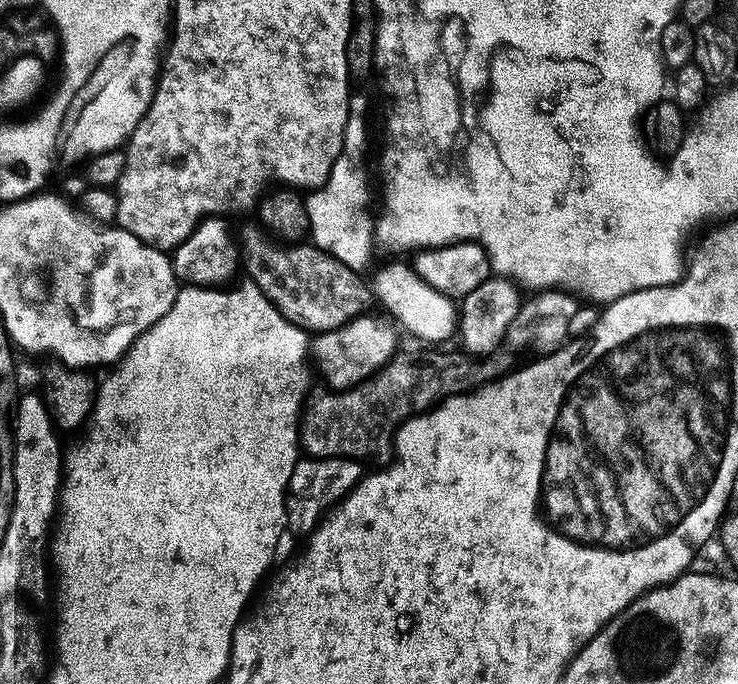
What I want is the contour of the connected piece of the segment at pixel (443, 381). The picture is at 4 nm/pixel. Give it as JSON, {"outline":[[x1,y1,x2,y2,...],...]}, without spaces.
{"outline":[[457,350,457,352,428,351,432,352,408,352,405,356,397,355,375,374,367,376,361,384,355,384,352,388,324,390,321,396,313,395,305,403,300,417,300,442,303,451,309,457,344,456,348,460,363,461,364,456,373,456,376,460,384,460,380,462,391,461,394,456,396,432,400,425,406,423,412,416,418,416,430,408,435,408,441,400,448,396,481,388,484,384,491,383,492,380,507,376,514,368,512,356,510,353,504,352,505,350,497,350,492,355,483,358,469,356,463,350]]}

